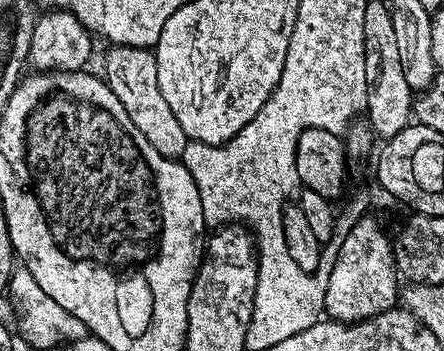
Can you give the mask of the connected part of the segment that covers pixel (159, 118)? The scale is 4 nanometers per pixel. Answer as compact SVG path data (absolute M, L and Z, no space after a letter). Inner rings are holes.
M115 46L109 47L106 54L106 83L116 92L116 100L124 104L124 112L128 112L132 124L148 136L148 144L156 148L162 156L181 159L188 141L184 128L180 128L172 108L164 101L160 92L160 79L156 76L156 56L153 49L145 46Z

